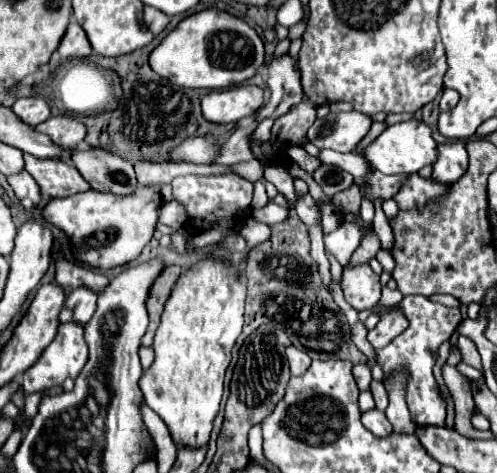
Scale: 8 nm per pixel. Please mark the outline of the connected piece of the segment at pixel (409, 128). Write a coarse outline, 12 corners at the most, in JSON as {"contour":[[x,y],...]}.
{"contour":[[424,121],[390,125],[364,151],[382,173],[436,161]]}

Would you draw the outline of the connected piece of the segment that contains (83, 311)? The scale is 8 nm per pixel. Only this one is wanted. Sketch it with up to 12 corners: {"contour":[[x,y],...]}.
{"contour":[[86,285],[68,295],[66,307],[74,321],[88,323],[96,311],[98,293]]}

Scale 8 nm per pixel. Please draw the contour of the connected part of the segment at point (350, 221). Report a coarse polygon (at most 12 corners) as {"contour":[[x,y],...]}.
{"contour":[[344,215],[336,231],[324,235],[326,253],[348,263],[370,223]]}

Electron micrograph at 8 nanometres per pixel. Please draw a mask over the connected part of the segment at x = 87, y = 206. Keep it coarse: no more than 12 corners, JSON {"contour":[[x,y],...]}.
{"contour":[[156,187],[52,199],[44,219],[72,257],[112,269],[134,261],[160,217]]}

